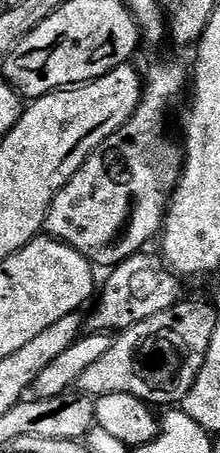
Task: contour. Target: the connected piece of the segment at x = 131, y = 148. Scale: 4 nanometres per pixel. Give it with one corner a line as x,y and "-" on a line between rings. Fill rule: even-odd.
158,65
147,76
142,91
142,101
134,113
115,131
96,151
88,155
88,159
68,179
68,183
52,199
50,210
46,216
45,232
70,245
80,255
84,255
95,267
113,267
127,261
135,253
145,250
150,240
159,236
166,219
166,210
170,204
170,196
182,177
184,149
166,134
166,112
170,104
188,85
188,73
178,65

